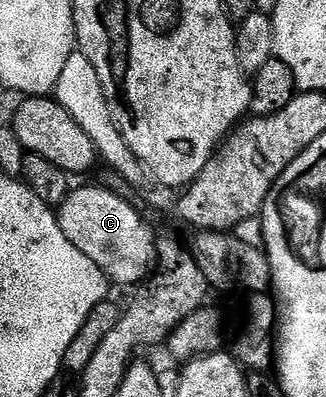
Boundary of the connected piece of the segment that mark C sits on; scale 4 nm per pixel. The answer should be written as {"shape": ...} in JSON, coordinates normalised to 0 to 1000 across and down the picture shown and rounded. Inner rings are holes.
{"shape":[[[319,469],[227,471],[212,496],[172,526],[175,557],[193,589],[206,589],[206,599],[218,599],[218,610],[242,620],[242,630],[255,630],[255,640],[267,640],[267,650],[304,670],[304,680],[316,680],[325,705],[350,718],[420,720],[460,693],[475,665],[469,584],[371,489]]]}

